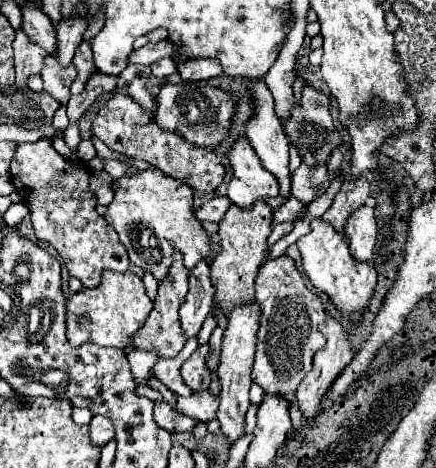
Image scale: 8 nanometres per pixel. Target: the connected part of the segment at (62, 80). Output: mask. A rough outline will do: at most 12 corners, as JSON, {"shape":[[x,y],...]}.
{"shape":[[54,56],[44,58],[40,72],[44,90],[67,105],[77,71]]}

